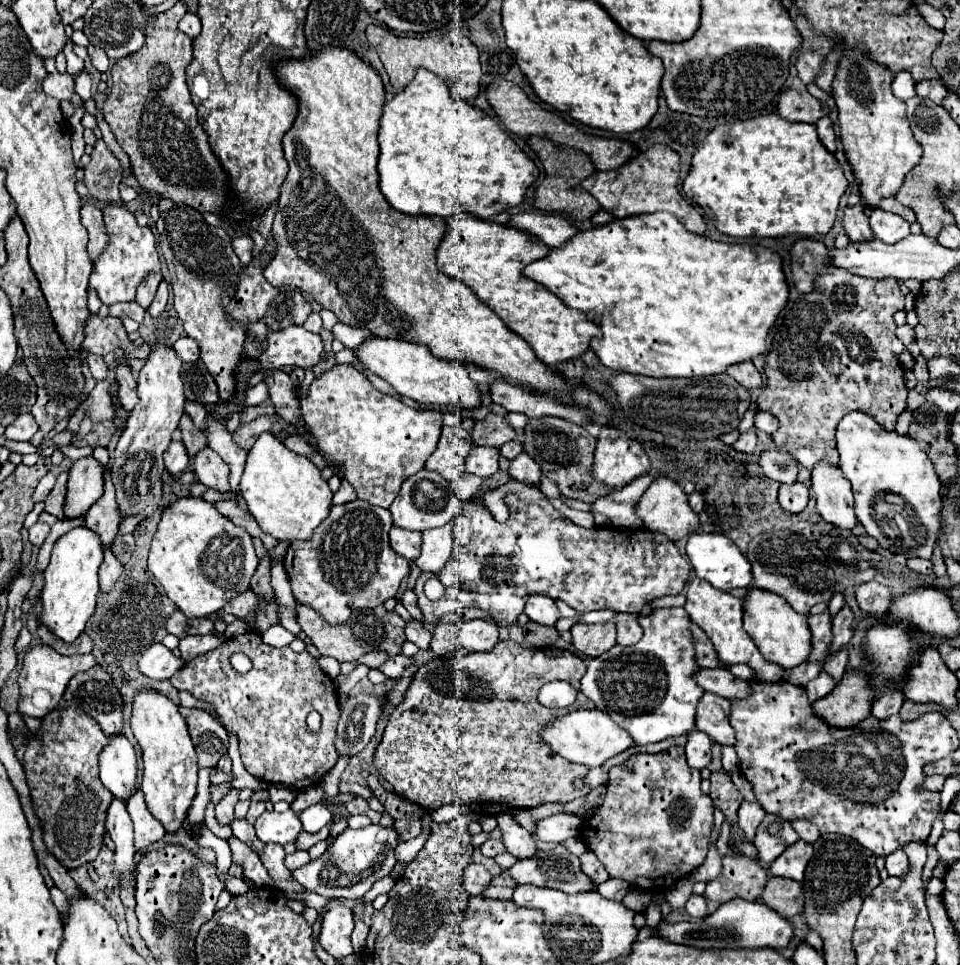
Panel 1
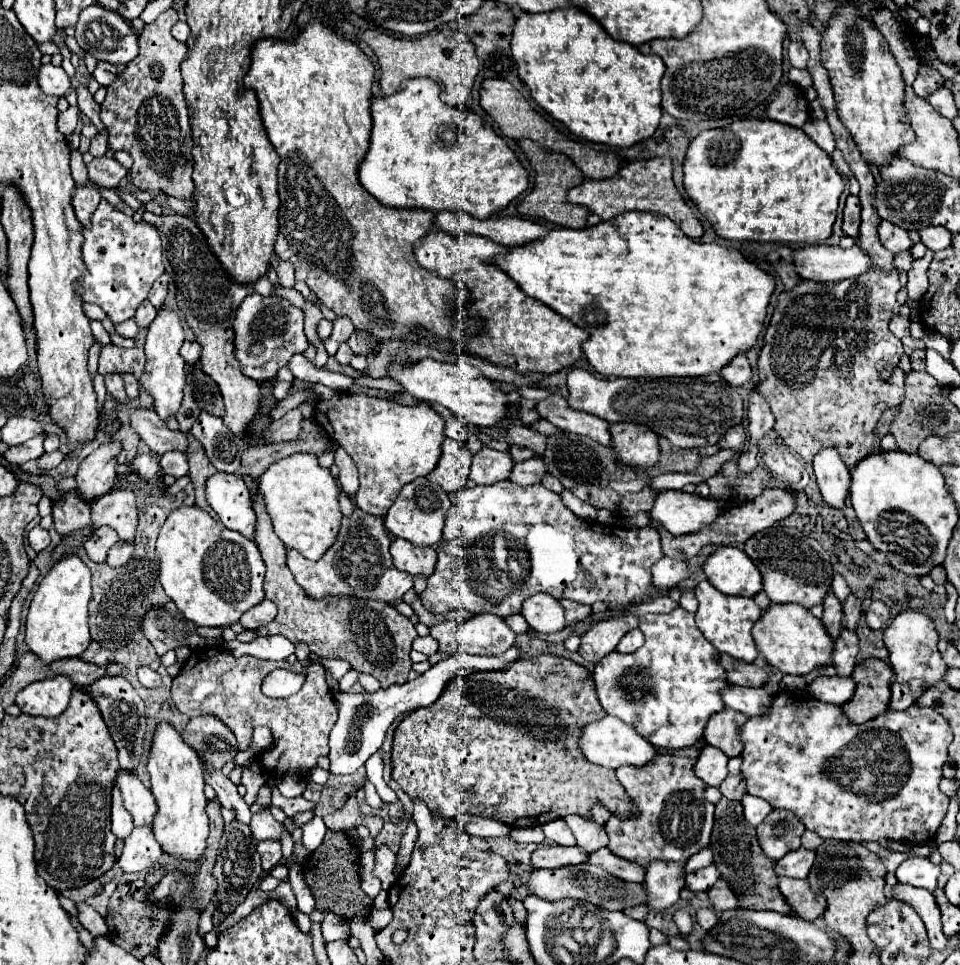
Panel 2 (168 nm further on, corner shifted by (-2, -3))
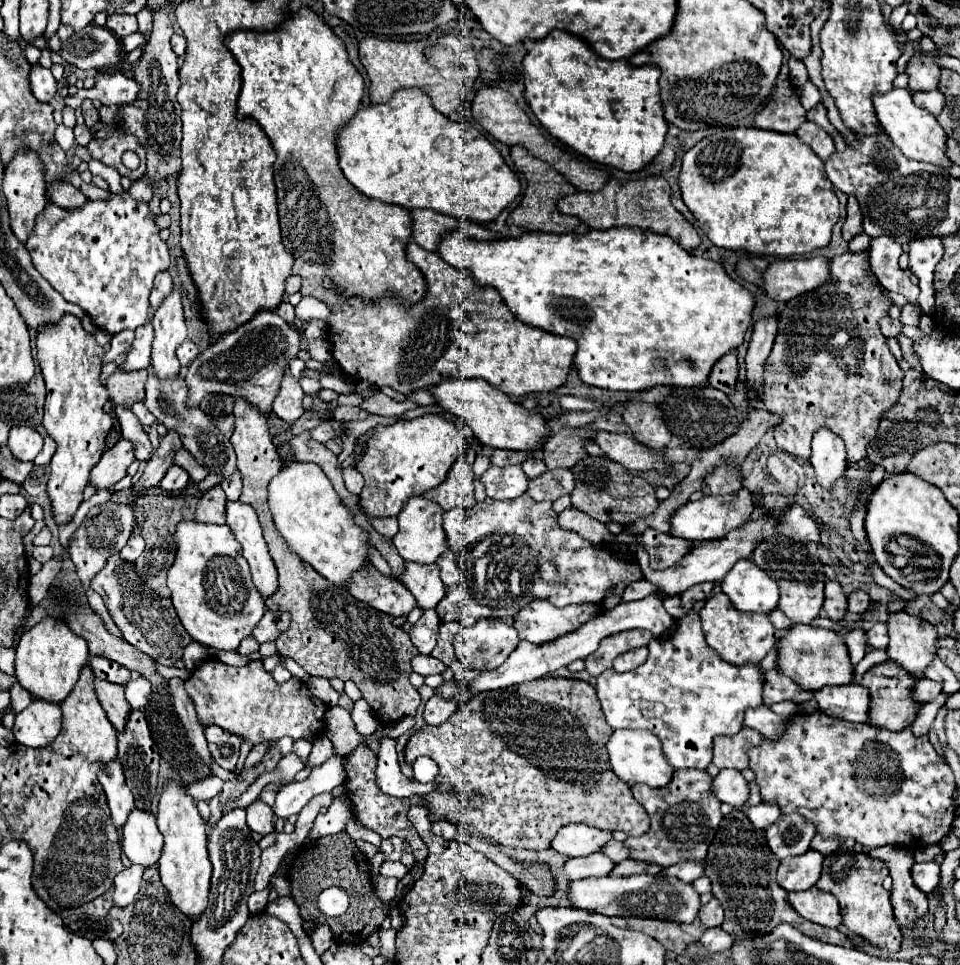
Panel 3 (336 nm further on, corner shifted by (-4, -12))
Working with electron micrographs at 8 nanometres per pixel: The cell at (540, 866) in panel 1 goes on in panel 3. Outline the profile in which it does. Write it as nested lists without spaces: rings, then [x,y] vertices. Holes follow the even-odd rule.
[[[635,875],[635,877],[589,877],[569,883],[567,901],[571,907],[595,909],[603,915],[623,915],[623,917],[651,917],[669,919],[677,923],[691,923],[701,907],[699,893],[675,877],[663,875]]]

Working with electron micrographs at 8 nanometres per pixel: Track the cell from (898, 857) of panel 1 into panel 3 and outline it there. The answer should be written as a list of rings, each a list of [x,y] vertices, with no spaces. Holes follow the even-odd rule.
[[[935,861],[915,863],[911,869],[911,877],[923,893],[933,893],[935,887],[939,885],[939,865]]]

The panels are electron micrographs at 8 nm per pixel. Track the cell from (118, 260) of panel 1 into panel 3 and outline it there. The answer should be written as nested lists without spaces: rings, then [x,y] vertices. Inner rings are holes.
[[[111,195],[107,201],[87,201],[79,209],[59,209],[49,203],[43,213],[39,213],[35,231],[25,243],[33,265],[39,273],[69,301],[79,305],[97,327],[115,335],[123,329],[137,329],[149,317],[149,293],[153,289],[153,279],[157,273],[169,267],[169,247],[159,237],[155,225],[155,215],[145,203],[139,203],[123,195]]]

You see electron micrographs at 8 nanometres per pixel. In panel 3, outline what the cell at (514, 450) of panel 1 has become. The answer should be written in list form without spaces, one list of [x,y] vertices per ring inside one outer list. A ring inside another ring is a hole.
[[[529,457],[525,463],[521,463],[521,469],[523,469],[523,473],[525,473],[529,479],[533,479],[533,477],[541,475],[541,473],[543,473],[547,467],[545,467],[545,463],[543,463],[541,459]]]

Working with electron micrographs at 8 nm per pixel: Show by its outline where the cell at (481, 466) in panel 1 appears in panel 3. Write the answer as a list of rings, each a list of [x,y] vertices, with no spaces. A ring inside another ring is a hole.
[[[489,465],[489,469],[481,475],[481,483],[487,489],[487,497],[505,501],[523,495],[527,491],[529,479],[519,465],[507,465],[507,467]]]

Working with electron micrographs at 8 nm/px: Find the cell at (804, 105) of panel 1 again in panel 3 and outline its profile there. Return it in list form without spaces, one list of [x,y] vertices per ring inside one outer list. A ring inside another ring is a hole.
[[[777,85],[771,101],[761,113],[757,113],[755,127],[779,133],[795,133],[805,119],[807,111],[799,101],[797,89],[791,85]]]

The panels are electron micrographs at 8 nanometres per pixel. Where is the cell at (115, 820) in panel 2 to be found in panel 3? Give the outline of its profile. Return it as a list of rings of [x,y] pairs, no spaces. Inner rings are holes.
[[[119,759],[111,761],[105,769],[101,769],[99,783],[103,785],[103,791],[107,795],[113,825],[117,829],[123,829],[125,823],[127,823],[127,817],[129,817],[129,813],[135,805],[133,805],[133,795],[125,785],[125,777],[123,777]]]

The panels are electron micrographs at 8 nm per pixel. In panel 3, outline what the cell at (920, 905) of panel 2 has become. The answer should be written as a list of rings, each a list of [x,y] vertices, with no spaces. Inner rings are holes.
[[[885,845],[869,851],[871,857],[885,859],[889,865],[889,875],[893,879],[891,903],[895,909],[895,919],[901,927],[917,925],[929,911],[927,895],[919,891],[907,871],[907,851],[895,845]]]

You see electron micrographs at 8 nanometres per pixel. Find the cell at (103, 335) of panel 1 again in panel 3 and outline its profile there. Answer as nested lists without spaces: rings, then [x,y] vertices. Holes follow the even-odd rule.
[[[117,367],[115,373],[111,373],[107,379],[107,391],[111,401],[127,407],[133,405],[135,401],[143,401],[145,379],[147,379],[147,369],[123,371],[121,367]]]

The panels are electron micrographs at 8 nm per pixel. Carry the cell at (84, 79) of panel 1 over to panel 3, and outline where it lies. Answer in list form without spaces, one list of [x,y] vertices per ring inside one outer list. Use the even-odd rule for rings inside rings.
[[[59,125],[59,127],[57,127],[57,131],[55,131],[55,139],[57,139],[57,143],[59,143],[65,151],[69,151],[69,149],[75,145],[73,129],[71,129],[71,127],[65,127],[65,125]]]

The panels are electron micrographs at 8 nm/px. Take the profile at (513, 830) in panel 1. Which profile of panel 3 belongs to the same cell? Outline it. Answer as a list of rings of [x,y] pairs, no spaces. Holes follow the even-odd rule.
[[[591,853],[587,857],[571,857],[563,863],[561,871],[567,879],[587,879],[587,877],[603,877],[613,869],[613,861],[603,853]]]

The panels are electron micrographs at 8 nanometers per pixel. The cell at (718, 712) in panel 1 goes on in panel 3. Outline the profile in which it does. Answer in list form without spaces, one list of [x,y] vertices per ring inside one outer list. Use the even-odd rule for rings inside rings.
[[[741,727],[735,735],[721,735],[713,741],[713,763],[719,769],[737,769],[743,771],[749,767],[747,751],[755,745],[759,745],[761,735],[755,729]]]

